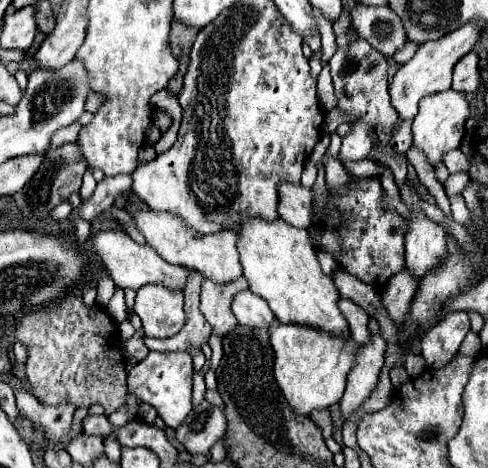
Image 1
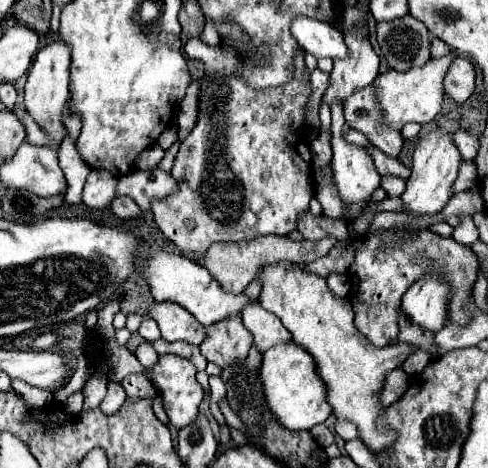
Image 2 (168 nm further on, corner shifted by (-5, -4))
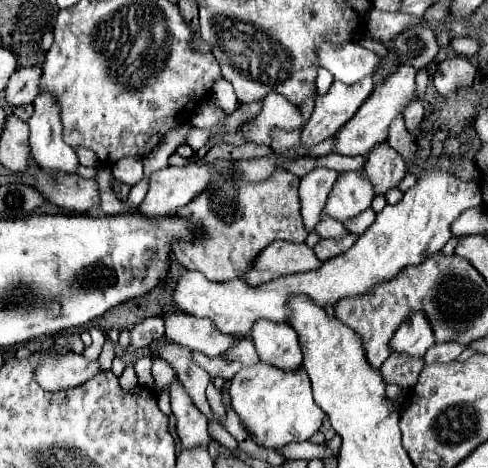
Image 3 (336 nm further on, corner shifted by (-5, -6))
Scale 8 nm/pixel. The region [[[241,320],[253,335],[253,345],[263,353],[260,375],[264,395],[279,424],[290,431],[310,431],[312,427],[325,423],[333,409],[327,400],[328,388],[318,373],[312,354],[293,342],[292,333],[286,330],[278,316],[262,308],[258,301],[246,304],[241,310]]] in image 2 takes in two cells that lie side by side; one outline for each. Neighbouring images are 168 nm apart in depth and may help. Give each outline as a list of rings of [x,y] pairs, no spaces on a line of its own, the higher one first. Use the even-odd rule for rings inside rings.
[[[258,301],[246,304],[245,309],[241,310],[241,320],[253,335],[253,345],[258,347],[260,353],[292,340],[292,333],[286,330],[278,316],[262,308]]]
[[[289,340],[263,352],[261,379],[266,403],[279,424],[290,431],[312,429],[323,424],[333,413],[328,402],[328,388],[318,373],[317,364],[308,350]]]

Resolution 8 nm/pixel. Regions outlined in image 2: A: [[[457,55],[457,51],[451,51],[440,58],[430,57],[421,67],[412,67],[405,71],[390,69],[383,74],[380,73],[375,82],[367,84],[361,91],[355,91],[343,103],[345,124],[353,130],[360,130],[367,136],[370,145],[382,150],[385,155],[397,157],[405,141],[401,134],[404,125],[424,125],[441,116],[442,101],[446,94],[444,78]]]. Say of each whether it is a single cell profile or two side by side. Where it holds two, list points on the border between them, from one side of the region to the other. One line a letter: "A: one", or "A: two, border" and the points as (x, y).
A: two, border (374, 82), (376, 97), (382, 110), (382, 118), (389, 126), (400, 131)

